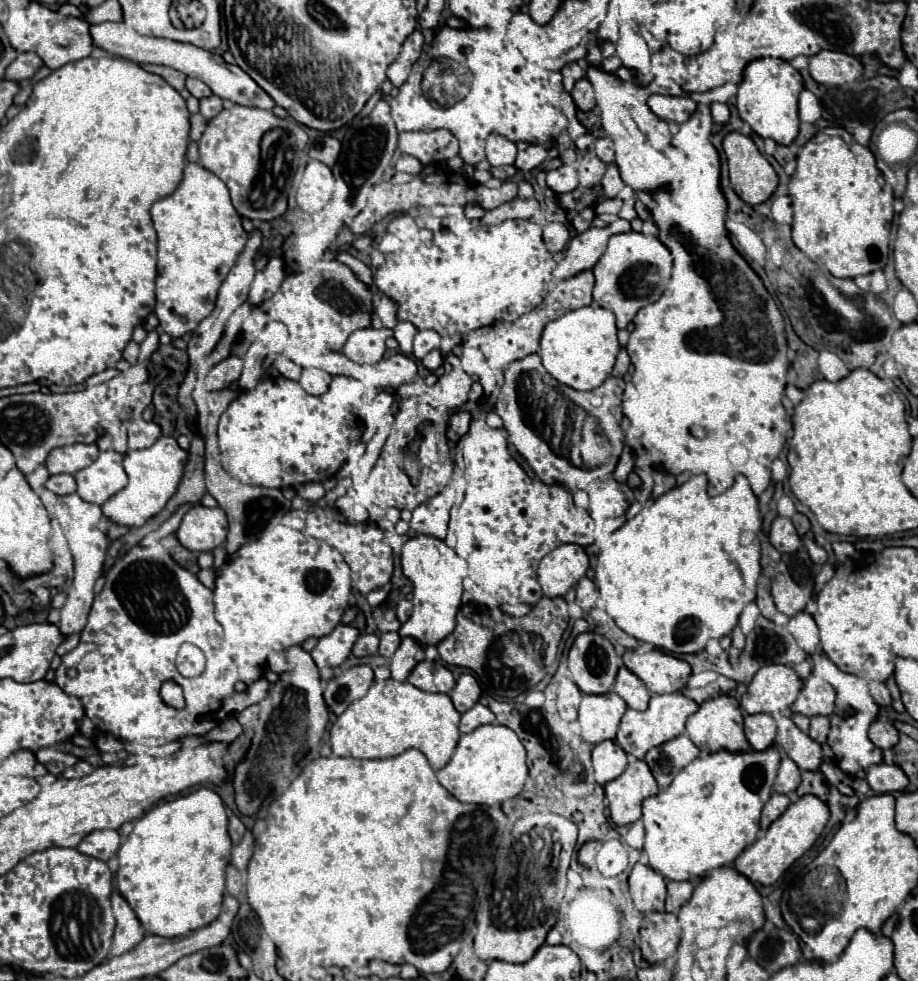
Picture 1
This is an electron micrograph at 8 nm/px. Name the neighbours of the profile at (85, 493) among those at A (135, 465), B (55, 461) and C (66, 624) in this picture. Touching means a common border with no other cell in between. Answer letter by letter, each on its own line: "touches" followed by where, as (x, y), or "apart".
A: touches (126, 483)
B: touches (88, 465)
C: touches (88, 501)

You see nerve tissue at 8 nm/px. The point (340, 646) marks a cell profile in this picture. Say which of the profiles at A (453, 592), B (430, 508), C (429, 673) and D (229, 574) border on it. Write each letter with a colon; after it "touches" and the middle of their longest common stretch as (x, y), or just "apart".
A: apart
B: apart
C: apart
D: touches (330, 631)

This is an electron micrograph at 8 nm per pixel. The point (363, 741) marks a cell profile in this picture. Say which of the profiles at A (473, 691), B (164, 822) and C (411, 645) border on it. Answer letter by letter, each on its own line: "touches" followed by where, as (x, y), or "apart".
A: touches (453, 704)
B: apart
C: touches (398, 680)

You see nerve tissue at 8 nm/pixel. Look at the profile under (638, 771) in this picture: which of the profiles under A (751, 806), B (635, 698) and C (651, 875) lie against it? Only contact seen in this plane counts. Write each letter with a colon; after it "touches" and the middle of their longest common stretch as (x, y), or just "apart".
A: touches (645, 798)
B: apart
C: apart

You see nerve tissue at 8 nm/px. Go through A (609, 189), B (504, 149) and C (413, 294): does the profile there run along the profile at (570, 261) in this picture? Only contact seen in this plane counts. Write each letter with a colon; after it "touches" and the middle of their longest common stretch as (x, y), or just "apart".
A: apart
B: apart
C: touches (552, 271)

